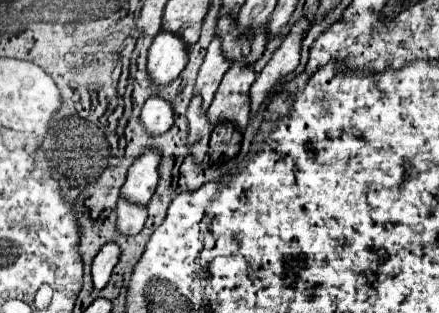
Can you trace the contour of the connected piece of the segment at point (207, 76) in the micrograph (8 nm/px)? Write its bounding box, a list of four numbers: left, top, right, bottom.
[195,36,233,110]

